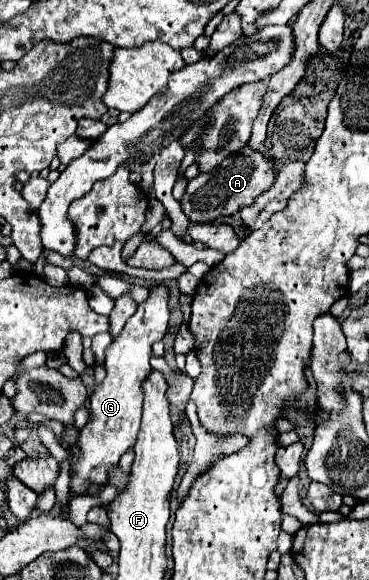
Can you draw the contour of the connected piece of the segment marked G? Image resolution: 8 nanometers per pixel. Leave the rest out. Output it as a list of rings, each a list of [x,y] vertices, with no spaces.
[[[156,286],[150,290],[150,298],[138,304],[138,310],[126,322],[124,330],[120,332],[120,338],[114,338],[114,342],[108,346],[104,356],[106,378],[102,384],[96,384],[94,392],[90,394],[90,420],[78,432],[76,446],[80,450],[80,458],[74,462],[72,468],[72,496],[88,494],[92,484],[102,488],[108,482],[108,470],[112,470],[112,466],[118,464],[122,454],[126,454],[136,444],[142,416],[142,382],[152,370],[152,344],[164,338],[168,318],[168,288]]]

